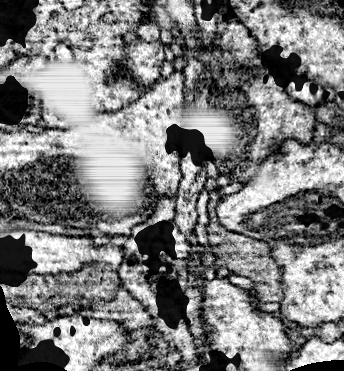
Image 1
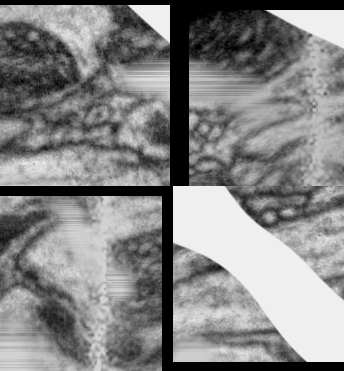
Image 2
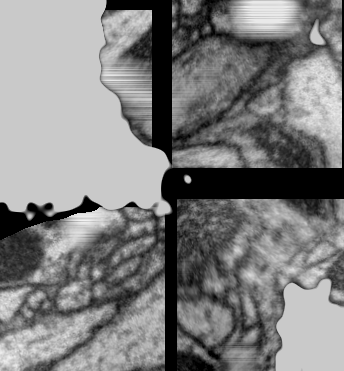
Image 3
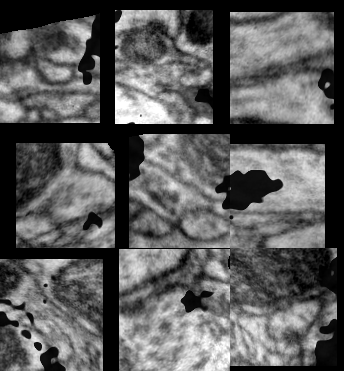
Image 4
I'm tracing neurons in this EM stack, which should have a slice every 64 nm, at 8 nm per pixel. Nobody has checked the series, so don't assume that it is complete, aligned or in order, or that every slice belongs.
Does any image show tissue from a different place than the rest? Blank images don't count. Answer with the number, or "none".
1

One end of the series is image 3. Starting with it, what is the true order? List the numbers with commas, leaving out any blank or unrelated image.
3, 4, 2

